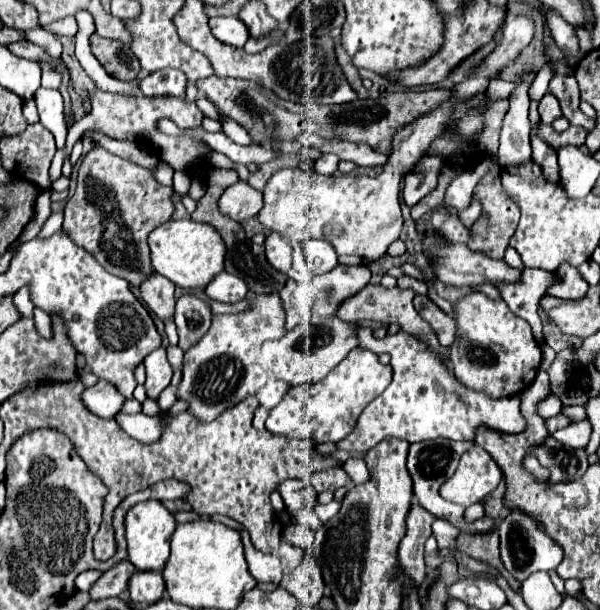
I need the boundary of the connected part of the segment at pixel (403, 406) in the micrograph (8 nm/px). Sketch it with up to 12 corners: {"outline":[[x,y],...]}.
{"outline":[[400,330],[362,348],[390,354],[392,384],[338,448],[384,438],[474,442],[478,426],[522,434],[520,396],[466,388],[422,338]]}

